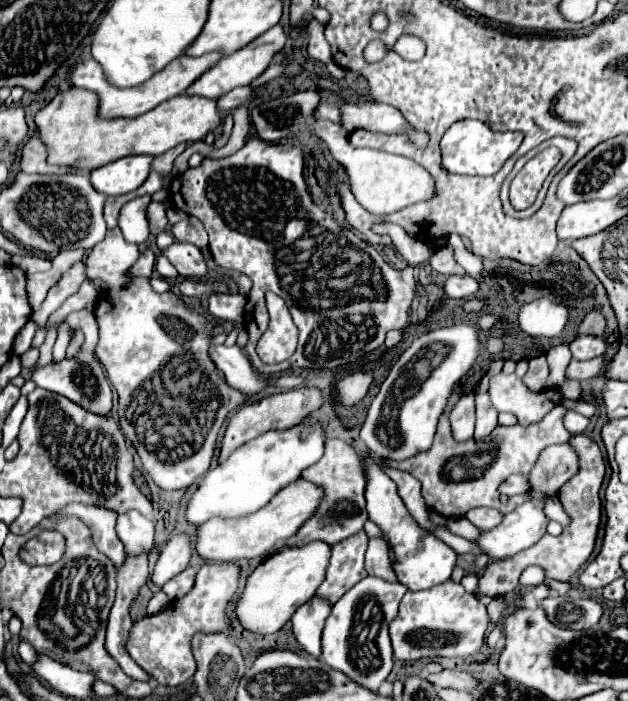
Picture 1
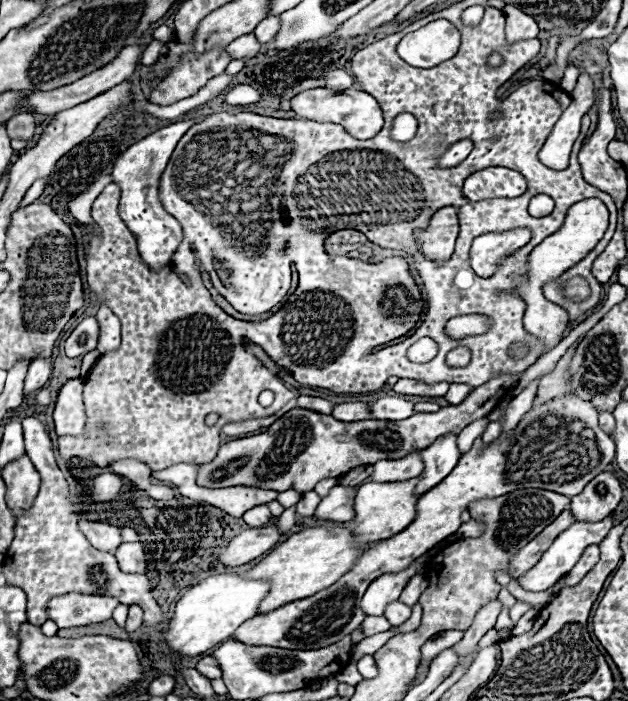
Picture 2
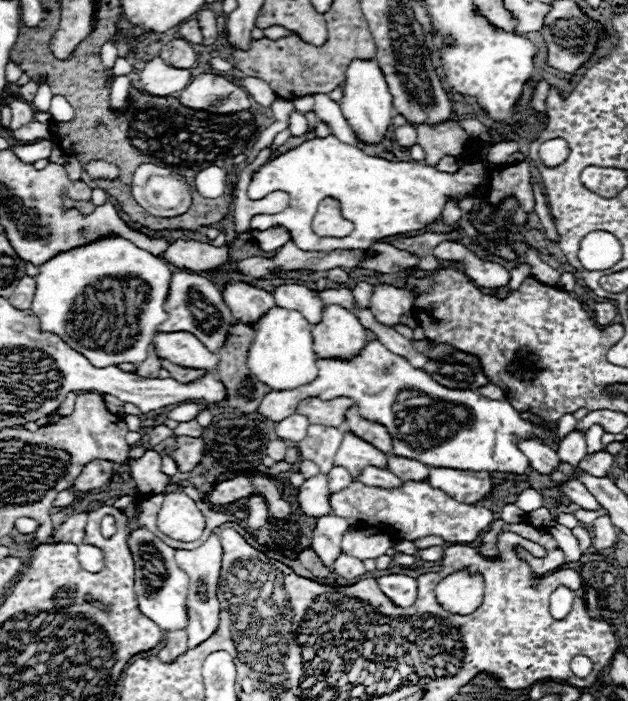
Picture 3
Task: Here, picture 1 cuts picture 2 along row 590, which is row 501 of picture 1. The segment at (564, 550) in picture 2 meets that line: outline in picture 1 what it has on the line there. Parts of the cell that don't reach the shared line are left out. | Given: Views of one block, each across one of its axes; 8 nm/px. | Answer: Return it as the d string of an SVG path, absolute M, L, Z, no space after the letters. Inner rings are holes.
M534 492L534 500L506 514L498 528L482 530L474 540L480 552L484 552L490 560L502 560L536 544L546 534L548 524L540 504L542 498L544 496Z

